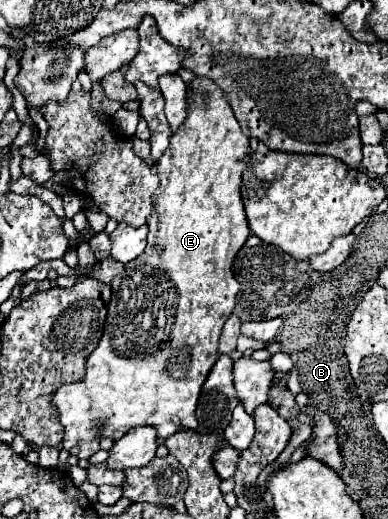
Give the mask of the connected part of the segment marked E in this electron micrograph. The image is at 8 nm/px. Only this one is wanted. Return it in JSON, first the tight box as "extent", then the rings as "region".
{"extent":[53,78,251,450],"region":[[[195,78],[191,82],[193,88],[193,102],[187,102],[187,118],[185,122],[177,128],[177,132],[171,134],[171,144],[165,150],[165,154],[161,156],[159,164],[157,164],[157,176],[159,176],[159,188],[157,192],[153,192],[153,214],[147,220],[149,226],[149,234],[147,234],[147,248],[141,256],[137,256],[135,260],[131,260],[129,264],[125,264],[125,270],[113,278],[111,282],[111,302],[109,302],[109,310],[107,310],[107,320],[105,320],[105,328],[103,328],[103,336],[99,340],[99,346],[95,348],[95,352],[89,354],[87,362],[85,362],[85,378],[73,384],[65,384],[61,388],[57,388],[57,392],[53,394],[53,404],[59,410],[59,418],[61,424],[65,428],[65,436],[63,436],[63,448],[71,450],[73,446],[77,446],[79,440],[91,440],[95,436],[99,438],[121,438],[129,428],[135,426],[145,426],[151,424],[157,428],[159,438],[169,438],[171,434],[175,434],[179,428],[189,428],[195,430],[197,428],[197,418],[195,418],[195,408],[197,408],[197,400],[199,400],[199,392],[201,386],[209,374],[209,370],[213,368],[215,360],[219,358],[217,352],[217,340],[221,334],[221,328],[225,324],[225,320],[231,316],[231,310],[235,306],[235,296],[239,292],[239,282],[235,280],[233,272],[231,272],[231,264],[235,254],[239,252],[241,244],[251,236],[251,230],[247,226],[247,218],[245,218],[245,210],[243,210],[243,202],[241,202],[241,174],[245,170],[245,162],[243,158],[249,156],[249,138],[241,132],[239,122],[235,120],[229,102],[225,102],[223,92],[209,82],[207,78]]]}

